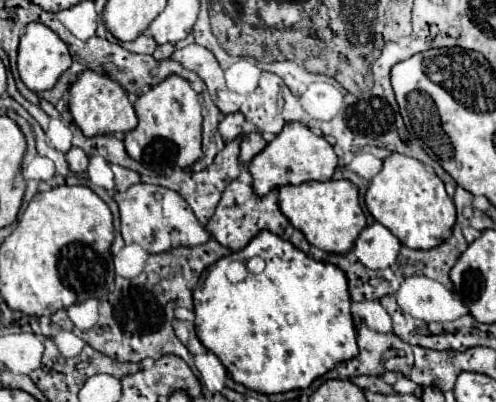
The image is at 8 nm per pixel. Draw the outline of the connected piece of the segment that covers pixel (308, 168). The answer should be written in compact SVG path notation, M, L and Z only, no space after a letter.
M288 122L284 130L250 162L250 172L252 172L252 188L258 196L268 194L276 186L286 186L286 184L302 184L310 180L326 182L332 178L334 170L338 166L338 156L332 148L332 144L326 142L324 136L314 134L308 126L300 122Z

